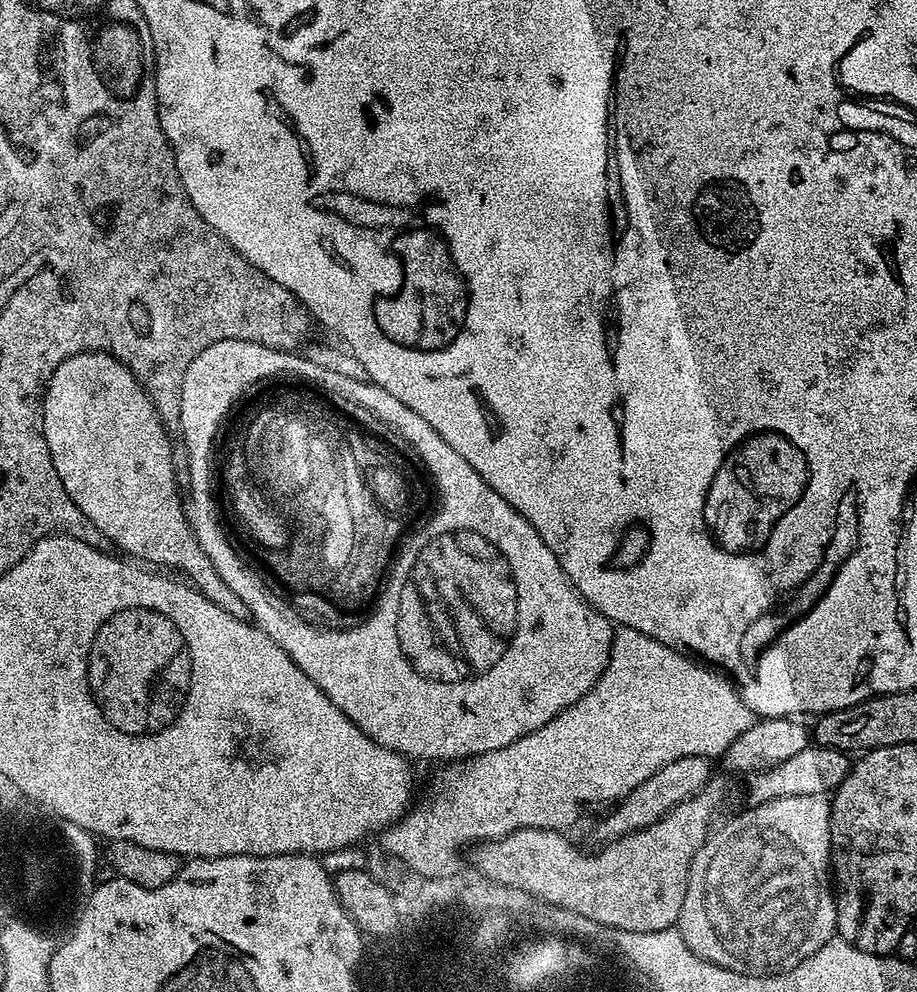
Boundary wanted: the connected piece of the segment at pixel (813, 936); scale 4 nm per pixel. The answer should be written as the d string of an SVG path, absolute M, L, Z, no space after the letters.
M799 796L798 798L778 797L765 804L748 806L745 809L741 816L734 817L725 828L718 829L717 827L709 835L702 850L698 850L690 866L690 874L686 882L686 899L682 902L682 914L678 927L686 946L690 946L690 950L694 950L704 960L740 972L743 976L776 976L780 972L798 966L798 962L822 950L822 946L826 946L826 942L836 936L836 898L833 885L830 883L832 805L828 796Z

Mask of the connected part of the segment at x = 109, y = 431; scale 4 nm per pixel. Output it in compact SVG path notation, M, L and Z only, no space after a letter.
M107 350L74 354L58 365L48 379L48 387L44 390L44 437L54 470L58 470L58 478L62 478L62 486L66 486L66 494L74 498L74 506L78 506L78 510L94 522L109 545L112 543L114 547L121 548L116 550L125 557L173 573L181 572L176 574L190 582L197 592L210 598L214 606L222 606L222 610L234 618L251 621L252 615L250 610L246 610L246 602L242 602L242 598L238 598L238 594L222 582L218 570L210 566L206 550L202 550L192 532L182 484L176 481L176 460L172 457L172 440L167 431L169 429L160 419L144 385Z

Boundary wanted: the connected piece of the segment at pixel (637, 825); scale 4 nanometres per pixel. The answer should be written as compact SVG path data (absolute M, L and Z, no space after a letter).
M691 756L690 758L678 758L667 766L662 766L642 782L642 786L634 786L630 794L615 805L616 808L609 816L604 816L596 824L596 836L600 842L616 840L631 832L642 830L654 822L662 819L674 806L686 802L694 794L698 794L706 786L706 782L712 779L714 769L713 761L706 756Z

